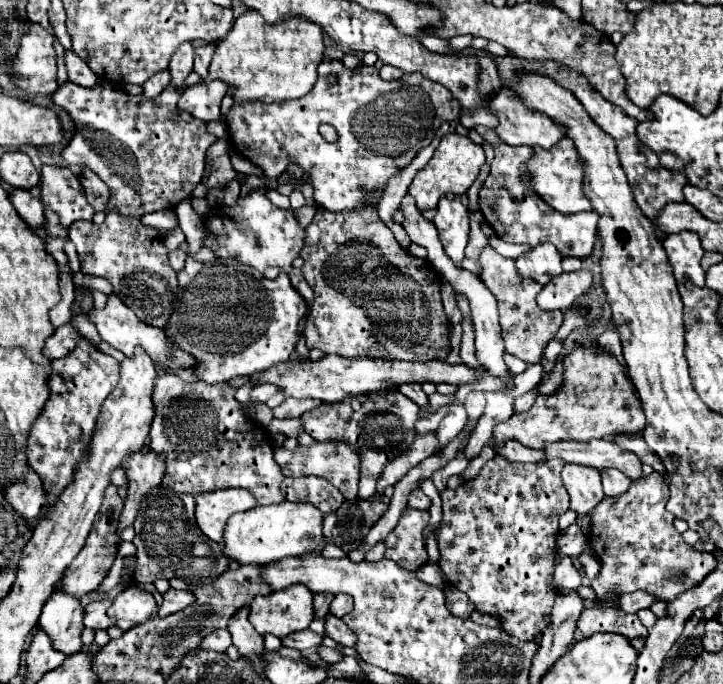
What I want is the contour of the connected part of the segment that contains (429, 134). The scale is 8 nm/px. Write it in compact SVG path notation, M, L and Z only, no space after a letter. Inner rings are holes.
M328 57L318 65L318 81L306 97L296 101L280 101L280 103L246 103L234 105L226 115L228 139L232 149L252 163L256 163L266 177L278 177L290 163L304 167L310 185L314 185L314 201L328 211L346 211L362 207L366 201L370 205L378 205L378 199L390 177L400 173L420 149L428 147L444 121L454 121L460 115L460 103L444 89L444 85L432 83L420 73L404 75L398 81L382 81L376 67L360 65L360 71L346 69L340 61L332 61ZM334 73L336 83L330 85L326 77ZM328 123L336 129L338 141L328 143L320 135L318 127Z

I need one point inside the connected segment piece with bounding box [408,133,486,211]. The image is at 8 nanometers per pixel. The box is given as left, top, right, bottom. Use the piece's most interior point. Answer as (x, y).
(454, 167)

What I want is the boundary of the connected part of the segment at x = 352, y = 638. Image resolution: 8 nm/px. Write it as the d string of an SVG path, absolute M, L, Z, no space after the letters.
M334 617L334 621L326 621L326 635L332 637L338 645L344 645L344 647L356 645L356 635L336 617Z

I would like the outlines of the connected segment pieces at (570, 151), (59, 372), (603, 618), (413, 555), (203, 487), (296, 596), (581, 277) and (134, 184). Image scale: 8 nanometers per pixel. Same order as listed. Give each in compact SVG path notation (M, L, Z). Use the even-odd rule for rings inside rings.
M564 137L564 141L560 141L560 145L554 145L552 149L534 147L534 155L528 161L528 175L534 193L540 195L552 209L560 213L578 213L590 209L590 201L582 193L584 167L578 161L578 151L572 139Z
M80 339L76 349L64 359L52 361L52 375L48 379L50 397L40 411L40 417L36 417L32 423L26 449L28 463L40 475L46 495L58 497L72 481L76 463L84 459L84 447L88 447L92 439L100 405L116 387L118 377L120 363L114 357L98 351L98 347L94 347L88 339Z
M613 589L609 592L604 607L582 611L578 619L578 629L584 633L584 637L590 637L598 631L618 633L618 635L624 635L626 639L634 639L634 637L644 639L648 635L648 629L640 623L638 615L630 615L630 613L616 609L618 597L618 592Z
M406 507L398 519L398 525L384 539L386 543L384 557L398 561L402 569L418 571L428 561L426 541L422 535L428 521L430 521L428 511Z
M160 375L154 389L156 417L150 429L150 447L166 453L166 473L162 485L174 493L206 493L228 487L248 489L259 505L280 503L284 495L280 483L284 475L274 461L268 433L250 421L234 399L230 385L186 383L176 375Z
M290 585L288 589L280 589L280 591L272 591L270 595L262 597L258 595L252 603L250 603L250 623L254 625L254 629L260 635L276 635L276 637L286 637L290 633L296 631L304 631L308 629L308 625L314 619L314 605L312 605L312 591L304 585Z
M586 269L576 273L562 273L542 287L542 291L536 297L536 303L542 311L564 311L574 303L576 297L586 293L590 285L592 273Z
M98 81L94 87L86 89L74 83L58 87L52 101L64 107L76 123L76 137L62 151L66 165L86 165L90 167L110 189L108 209L120 209L126 217L142 217L144 213L154 213L162 209L174 209L180 201L192 197L194 187L200 183L204 173L206 149L218 139L210 135L206 123L176 109L176 101L182 89L166 87L156 99L146 99L140 95L124 93L112 81Z

